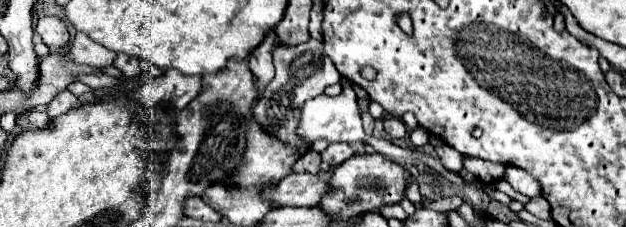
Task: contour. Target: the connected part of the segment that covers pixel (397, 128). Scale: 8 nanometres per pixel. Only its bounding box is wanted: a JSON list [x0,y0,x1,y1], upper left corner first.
[385,117,407,139]

